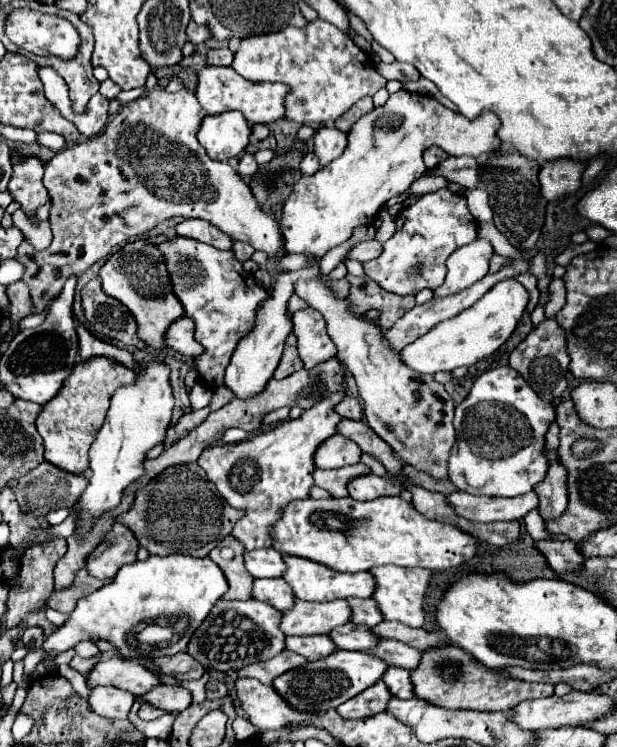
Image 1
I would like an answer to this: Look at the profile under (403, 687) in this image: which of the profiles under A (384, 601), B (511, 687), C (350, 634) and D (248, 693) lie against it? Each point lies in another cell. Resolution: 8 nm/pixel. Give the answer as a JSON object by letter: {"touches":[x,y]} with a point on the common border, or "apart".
{"A":"apart","B":{"touches":[411,683]},"C":"apart","D":"apart"}

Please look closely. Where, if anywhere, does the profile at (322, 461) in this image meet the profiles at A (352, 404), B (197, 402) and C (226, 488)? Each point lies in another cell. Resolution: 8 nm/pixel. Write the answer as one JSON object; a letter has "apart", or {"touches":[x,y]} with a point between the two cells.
{"A":"apart","B":"apart","C":{"touches":[317,448]}}

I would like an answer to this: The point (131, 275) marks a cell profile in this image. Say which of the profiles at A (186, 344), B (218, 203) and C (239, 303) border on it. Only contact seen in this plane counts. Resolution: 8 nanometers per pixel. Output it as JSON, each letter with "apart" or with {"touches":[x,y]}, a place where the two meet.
{"A":{"touches":[167,330]},"B":{"touches":[134,240]},"C":{"touches":[170,279]}}

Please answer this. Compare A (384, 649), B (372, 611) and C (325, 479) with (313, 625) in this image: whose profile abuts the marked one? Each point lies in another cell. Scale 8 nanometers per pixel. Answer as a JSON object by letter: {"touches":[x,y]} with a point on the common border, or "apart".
{"A":"apart","B":{"touches":[350,610]},"C":"apart"}

